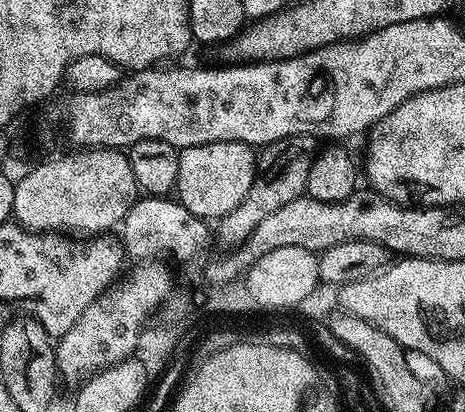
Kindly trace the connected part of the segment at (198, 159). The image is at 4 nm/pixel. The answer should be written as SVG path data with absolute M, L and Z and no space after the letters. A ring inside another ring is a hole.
M220 141L208 145L184 147L179 150L180 173L176 198L198 219L220 221L252 189L252 181L256 174L256 151L248 143L236 141ZM214 219L214 220L213 220Z

